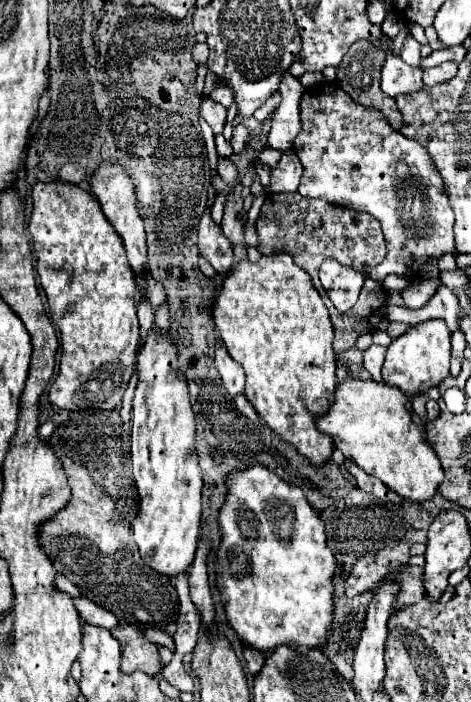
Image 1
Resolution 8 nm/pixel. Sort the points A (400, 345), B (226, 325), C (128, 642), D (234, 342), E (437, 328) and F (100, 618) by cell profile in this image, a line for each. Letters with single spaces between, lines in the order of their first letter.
A E
B D
C
F

